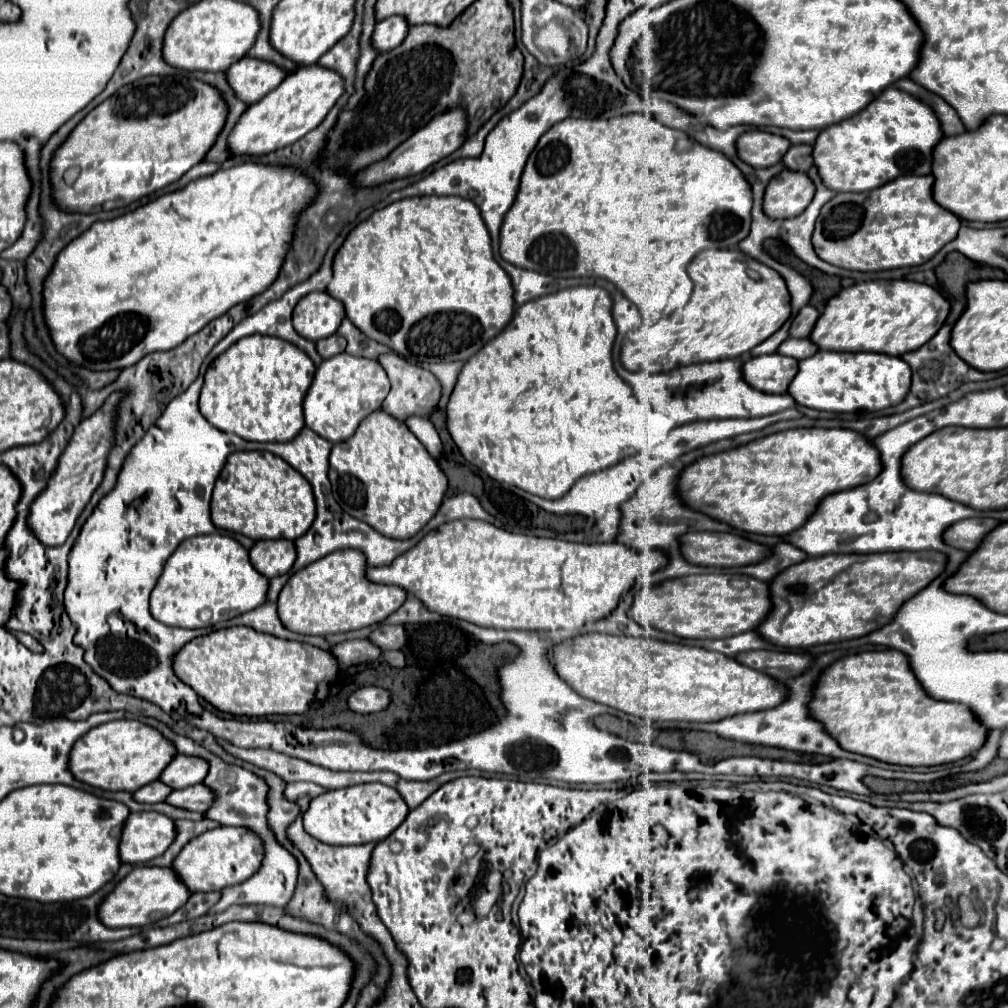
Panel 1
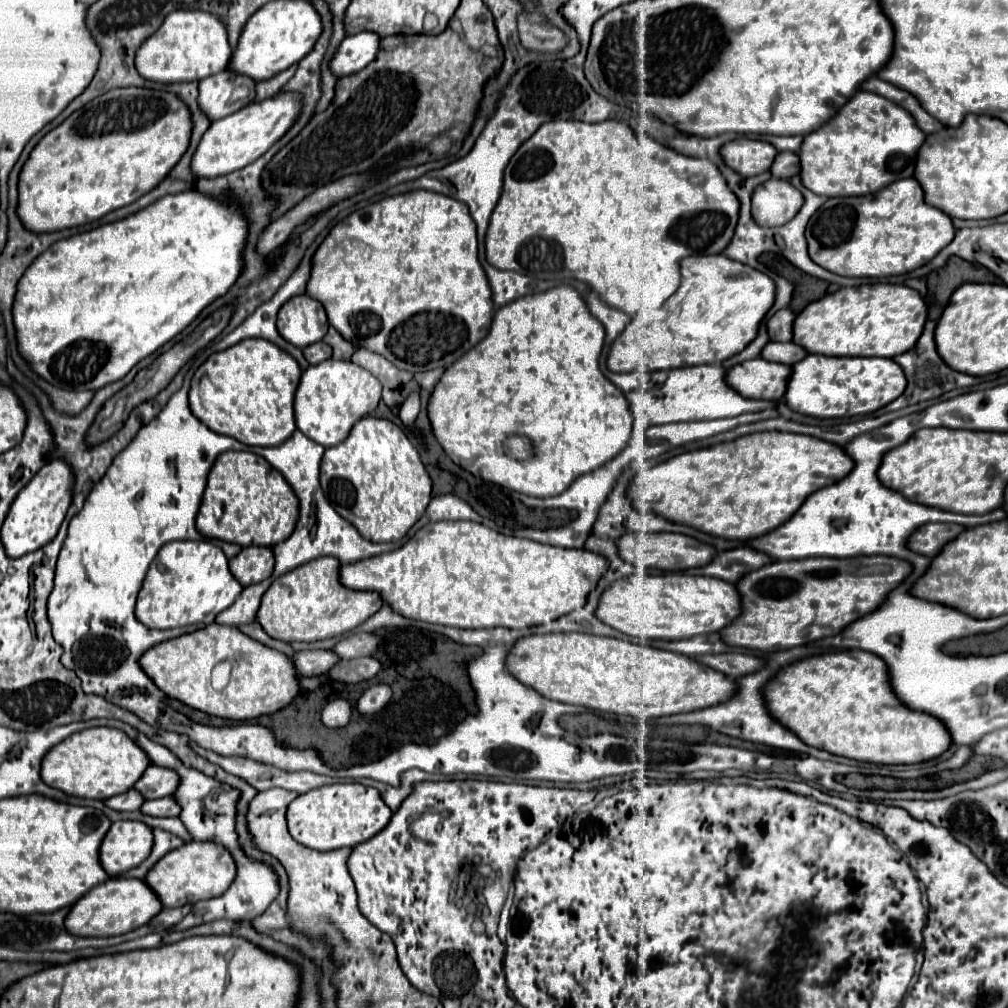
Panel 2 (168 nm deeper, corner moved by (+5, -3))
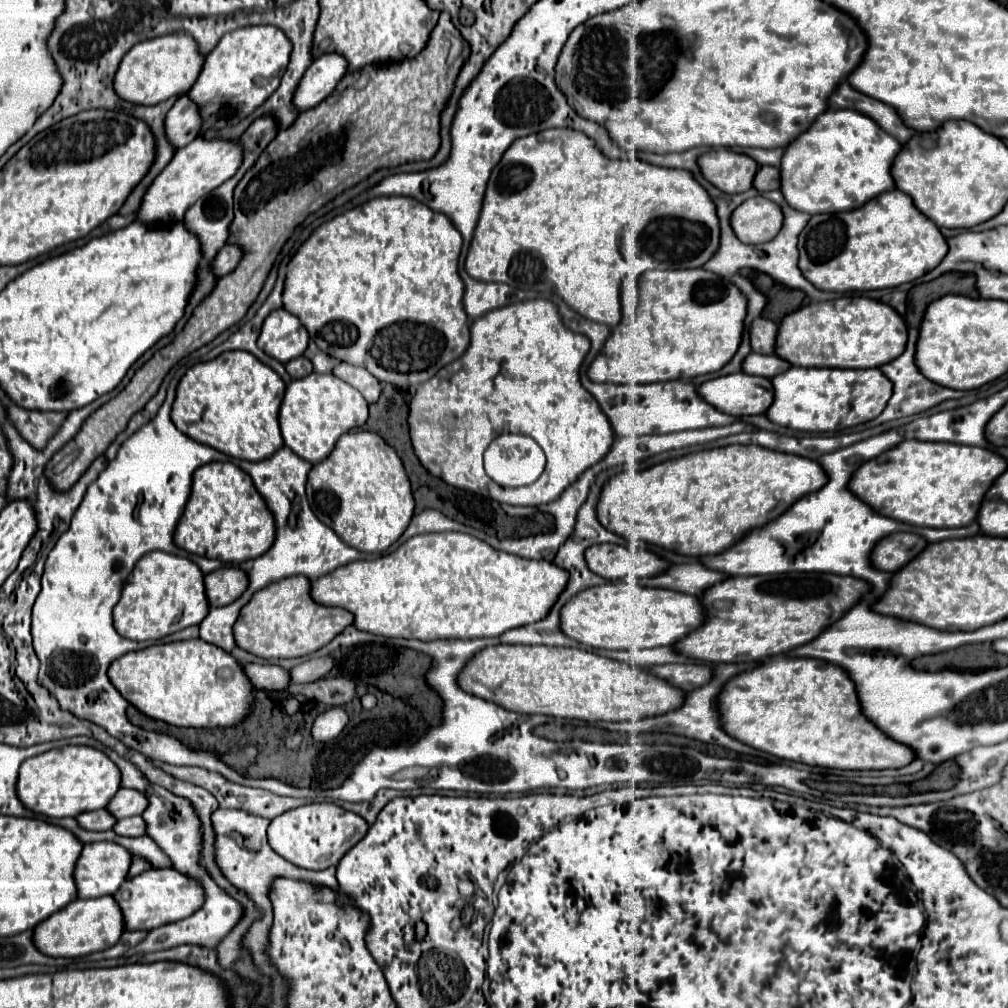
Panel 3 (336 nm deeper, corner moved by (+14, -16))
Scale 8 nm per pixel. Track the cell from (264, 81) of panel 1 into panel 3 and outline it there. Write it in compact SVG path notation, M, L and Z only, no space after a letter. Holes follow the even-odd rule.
M182 96L174 102L174 106L168 110L164 118L166 138L174 148L182 148L198 136L200 124L202 120L200 120L196 104L190 102L188 96Z

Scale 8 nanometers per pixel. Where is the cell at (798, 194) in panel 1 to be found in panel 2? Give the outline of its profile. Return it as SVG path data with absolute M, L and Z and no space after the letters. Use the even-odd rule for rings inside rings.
M771 177L753 191L751 213L761 227L779 227L791 221L803 205L803 195L783 179Z

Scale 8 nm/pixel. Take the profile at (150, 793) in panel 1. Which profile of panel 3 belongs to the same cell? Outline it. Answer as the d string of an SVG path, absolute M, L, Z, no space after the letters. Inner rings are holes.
M94 810L94 812L82 812L82 816L76 816L76 822L84 830L110 830L116 822L116 818L108 810Z

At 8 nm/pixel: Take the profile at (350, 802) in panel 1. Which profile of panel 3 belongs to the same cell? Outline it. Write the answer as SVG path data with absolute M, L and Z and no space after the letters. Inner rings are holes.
M314 802L284 812L268 826L268 844L276 854L306 870L326 870L336 866L340 858L356 846L368 832L366 820L358 814L342 810L334 802Z

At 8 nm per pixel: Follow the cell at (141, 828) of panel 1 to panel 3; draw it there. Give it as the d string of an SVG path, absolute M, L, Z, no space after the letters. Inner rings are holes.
M114 842L84 844L74 866L78 898L100 898L114 894L126 880L132 856Z

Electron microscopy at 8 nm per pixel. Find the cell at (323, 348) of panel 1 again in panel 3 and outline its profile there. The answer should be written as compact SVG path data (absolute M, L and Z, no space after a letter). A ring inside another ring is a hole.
M300 356L300 358L294 358L286 364L286 372L292 376L292 378L304 378L312 372L312 364L308 362L308 358Z

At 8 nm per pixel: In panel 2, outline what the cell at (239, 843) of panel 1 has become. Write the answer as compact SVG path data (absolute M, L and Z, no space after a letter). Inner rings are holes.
M185 843L175 851L169 851L157 861L157 865L147 873L145 881L165 907L181 907L187 903L197 903L203 899L219 897L235 879L235 861L225 847L219 843Z

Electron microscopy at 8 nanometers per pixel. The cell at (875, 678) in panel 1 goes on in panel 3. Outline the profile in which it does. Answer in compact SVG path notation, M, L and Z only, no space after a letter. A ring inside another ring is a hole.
M770 656L770 660L760 662L752 670L740 672L738 676L730 678L716 698L716 708L722 720L722 728L726 728L726 732L730 732L742 744L768 752L776 758L804 762L808 766L842 770L902 768L914 760L912 748L888 738L860 712L858 694L850 676L840 666L822 660Z

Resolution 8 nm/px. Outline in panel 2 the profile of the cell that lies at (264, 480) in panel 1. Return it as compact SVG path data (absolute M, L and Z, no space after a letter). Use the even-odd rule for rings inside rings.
M225 451L217 457L215 465L211 467L207 489L201 501L201 509L197 515L197 531L209 539L221 539L229 543L237 543L241 547L247 545L263 545L273 547L279 541L285 541L299 519L299 499L285 477L269 465L263 457L257 457L249 451Z

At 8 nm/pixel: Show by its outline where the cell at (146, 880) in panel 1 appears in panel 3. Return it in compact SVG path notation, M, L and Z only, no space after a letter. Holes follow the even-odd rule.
M102 896L96 900L74 900L62 912L50 916L34 928L34 946L52 958L78 958L92 952L106 950L114 946L124 932L122 912L112 896Z

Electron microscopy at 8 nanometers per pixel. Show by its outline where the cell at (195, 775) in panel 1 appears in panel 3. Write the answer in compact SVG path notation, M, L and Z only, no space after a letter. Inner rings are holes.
M120 788L112 802L106 806L106 810L116 816L116 820L120 818L126 818L126 816L140 816L146 808L148 800L142 792L136 792L136 790L128 790L128 788Z

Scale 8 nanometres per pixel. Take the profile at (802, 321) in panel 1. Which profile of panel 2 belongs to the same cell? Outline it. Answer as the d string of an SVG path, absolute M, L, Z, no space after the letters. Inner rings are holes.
M781 309L767 321L767 331L771 341L791 341L793 339L793 323L795 323L793 309Z

